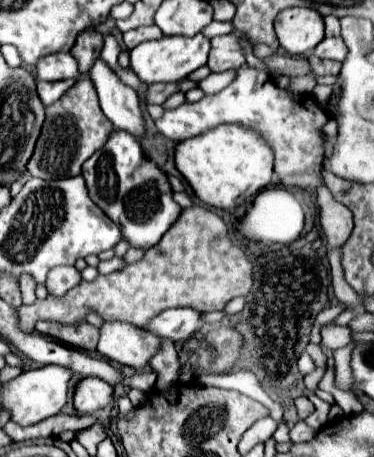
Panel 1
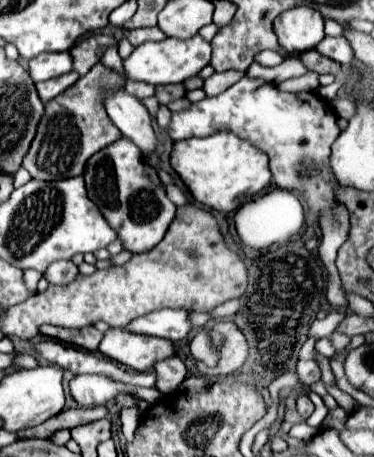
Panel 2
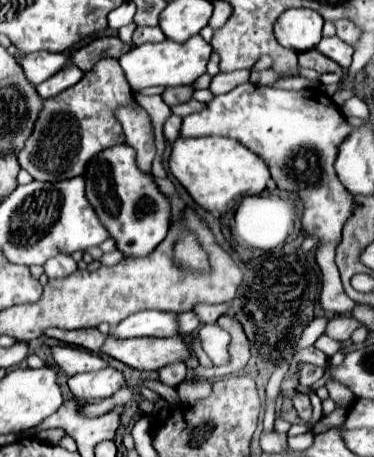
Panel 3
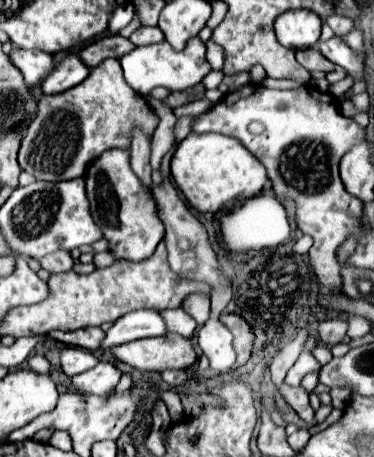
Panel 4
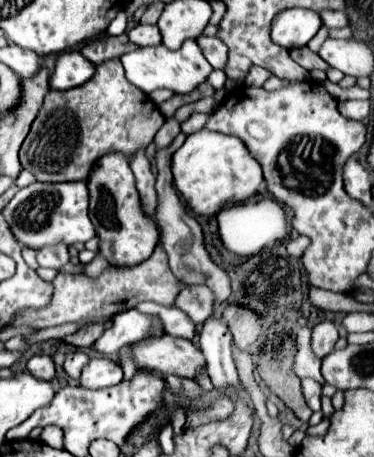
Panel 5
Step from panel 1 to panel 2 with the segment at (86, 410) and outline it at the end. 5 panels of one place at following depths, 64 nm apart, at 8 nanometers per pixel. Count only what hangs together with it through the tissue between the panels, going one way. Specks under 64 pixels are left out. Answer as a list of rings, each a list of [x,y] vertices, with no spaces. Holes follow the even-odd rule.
[[[80,374],[70,382],[70,392],[80,408],[96,408],[96,406],[106,406],[112,402],[120,392],[128,394],[140,394],[142,400],[148,400],[150,404],[158,402],[162,394],[158,390],[148,390],[148,388],[134,388],[134,386],[124,386],[114,380],[106,380],[106,376],[100,374]]]

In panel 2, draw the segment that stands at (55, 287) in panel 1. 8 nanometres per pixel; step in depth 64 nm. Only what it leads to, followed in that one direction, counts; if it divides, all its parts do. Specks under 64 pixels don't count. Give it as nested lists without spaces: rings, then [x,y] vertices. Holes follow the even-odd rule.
[[[58,260],[56,264],[50,264],[48,270],[44,272],[44,278],[54,284],[54,286],[68,286],[70,282],[74,282],[78,276],[78,268],[74,266],[74,262],[66,262],[66,260]]]

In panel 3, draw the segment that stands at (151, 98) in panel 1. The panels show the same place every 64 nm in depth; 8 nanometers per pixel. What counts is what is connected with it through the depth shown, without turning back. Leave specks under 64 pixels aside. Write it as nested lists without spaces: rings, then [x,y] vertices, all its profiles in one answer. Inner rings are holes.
[[[174,86],[174,88],[166,88],[162,92],[162,100],[172,106],[172,104],[180,104],[180,102],[186,102],[192,98],[192,92],[194,88],[192,86]]]

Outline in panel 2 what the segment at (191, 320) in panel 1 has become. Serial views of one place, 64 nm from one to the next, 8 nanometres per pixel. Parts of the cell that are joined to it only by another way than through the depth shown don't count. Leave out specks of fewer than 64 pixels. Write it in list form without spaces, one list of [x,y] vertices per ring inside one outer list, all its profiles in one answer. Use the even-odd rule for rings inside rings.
[[[160,310],[150,312],[140,320],[132,320],[132,324],[128,324],[126,330],[166,338],[170,342],[180,342],[192,332],[192,322],[188,310]]]

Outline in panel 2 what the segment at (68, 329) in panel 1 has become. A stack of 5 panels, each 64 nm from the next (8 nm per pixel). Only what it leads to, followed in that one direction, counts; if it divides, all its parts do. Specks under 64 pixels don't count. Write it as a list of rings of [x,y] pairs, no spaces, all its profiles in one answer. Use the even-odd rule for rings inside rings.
[[[44,324],[44,326],[40,326],[40,334],[66,342],[66,344],[72,344],[72,346],[78,346],[78,348],[84,348],[84,350],[90,350],[90,352],[94,352],[102,340],[102,332],[98,332],[94,326],[62,328],[62,326]]]

